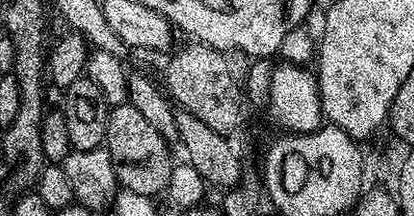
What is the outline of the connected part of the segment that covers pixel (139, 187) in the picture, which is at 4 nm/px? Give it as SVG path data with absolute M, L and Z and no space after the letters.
M116 105L107 115L107 136L105 138L105 147L113 159L113 171L117 175L120 186L126 192L142 197L158 198L158 193L162 194L167 188L170 179L170 171L173 166L171 159L172 146L161 135L161 131L155 130L151 124L137 111L137 107L132 105Z

